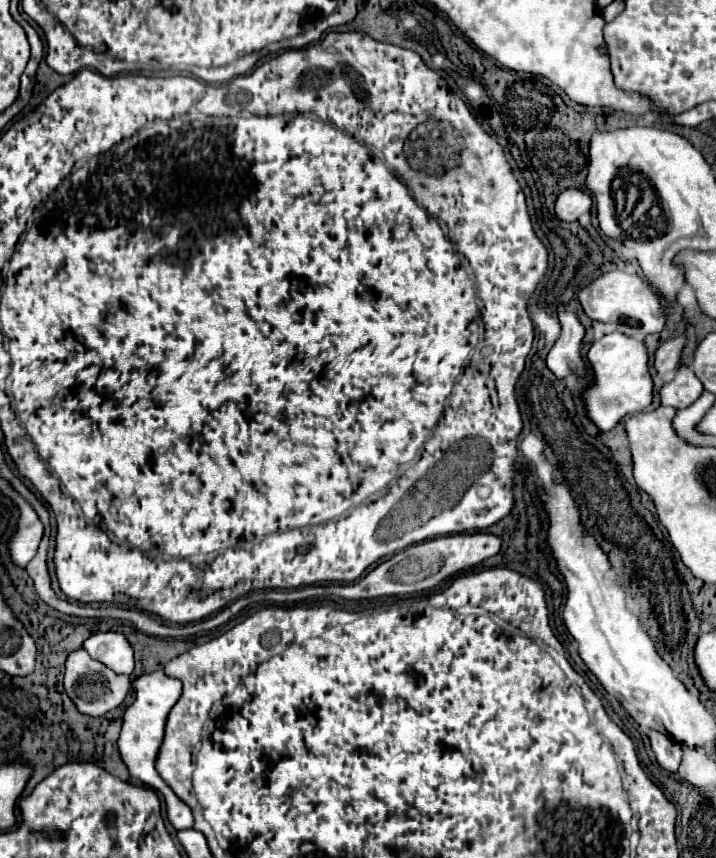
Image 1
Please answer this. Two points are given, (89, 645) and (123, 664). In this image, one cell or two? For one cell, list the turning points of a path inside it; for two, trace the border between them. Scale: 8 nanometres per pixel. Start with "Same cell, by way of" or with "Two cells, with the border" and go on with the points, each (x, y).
Same cell, by way of (104, 658)

